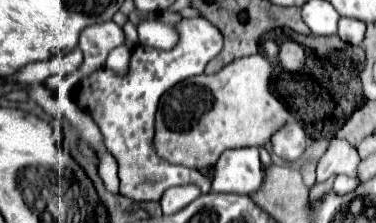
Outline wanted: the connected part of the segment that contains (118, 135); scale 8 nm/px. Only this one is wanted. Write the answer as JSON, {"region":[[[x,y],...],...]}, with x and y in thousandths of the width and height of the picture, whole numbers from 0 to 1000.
{"region":[[[487,81],[465,108],[476,188],[455,224],[423,224],[396,206],[359,206],[338,332],[306,332],[290,305],[263,305],[231,350],[215,350],[194,413],[194,457],[221,511],[237,511],[274,601],[285,682],[316,744],[316,861],[354,906],[418,906],[455,834],[529,825],[540,870],[561,852],[561,816],[524,762],[465,744],[412,691],[407,574],[423,439],[471,368],[540,332],[551,278],[572,260],[593,215],[588,143],[545,81]]]}

